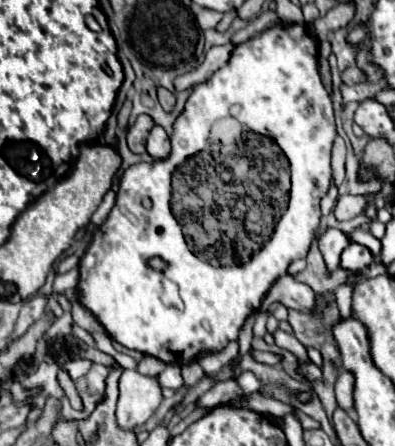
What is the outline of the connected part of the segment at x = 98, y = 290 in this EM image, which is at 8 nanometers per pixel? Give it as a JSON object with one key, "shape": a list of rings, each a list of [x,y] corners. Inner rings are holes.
{"shape":[[[283,23],[269,27],[259,35],[247,39],[245,43],[235,45],[227,65],[221,67],[217,73],[213,73],[205,83],[193,87],[193,93],[187,99],[183,115],[173,125],[171,155],[167,159],[153,163],[137,163],[123,173],[115,207],[105,219],[105,223],[97,227],[93,241],[79,263],[81,303],[103,323],[111,339],[119,341],[129,349],[137,349],[145,355],[153,355],[165,363],[177,363],[177,365],[185,365],[197,359],[203,351],[221,351],[227,347],[229,341],[237,339],[239,329],[243,327],[247,315],[259,309],[261,299],[267,293],[269,285],[279,275],[287,273],[287,267],[293,259],[303,259],[307,255],[313,235],[317,235],[321,219],[319,201],[327,193],[331,183],[331,145],[337,135],[333,103],[321,83],[315,55],[317,55],[317,41],[311,35],[309,27],[299,23]],[[223,117],[235,117],[255,133],[271,137],[289,159],[289,171],[291,171],[289,207],[283,213],[281,221],[277,223],[273,237],[267,241],[265,249],[257,251],[251,257],[247,265],[233,265],[233,267],[205,265],[205,261],[195,257],[185,245],[181,225],[177,223],[177,219],[169,209],[173,169],[177,169],[177,165],[181,165],[181,161],[185,161],[187,157],[205,149],[213,121]],[[143,197],[151,197],[153,207],[149,209],[143,207]],[[151,257],[161,257],[167,263],[163,273],[149,267],[147,261]],[[163,281],[171,281],[173,285],[177,285],[183,309],[165,305]]]}

